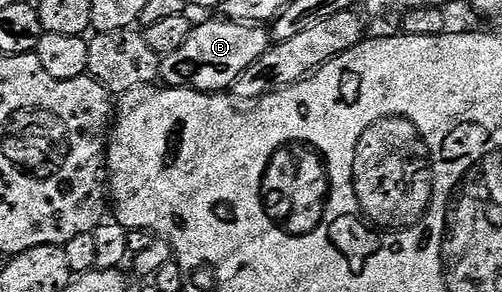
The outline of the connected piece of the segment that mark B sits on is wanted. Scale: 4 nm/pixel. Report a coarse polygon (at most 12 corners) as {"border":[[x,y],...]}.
{"border":[[215,19],[160,62],[174,89],[224,93],[267,51],[259,25]]}

